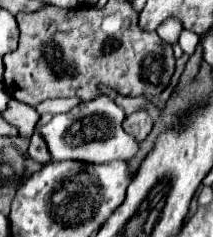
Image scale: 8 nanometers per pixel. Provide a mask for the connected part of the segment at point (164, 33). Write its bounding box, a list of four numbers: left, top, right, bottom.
[157,19,181,43]

